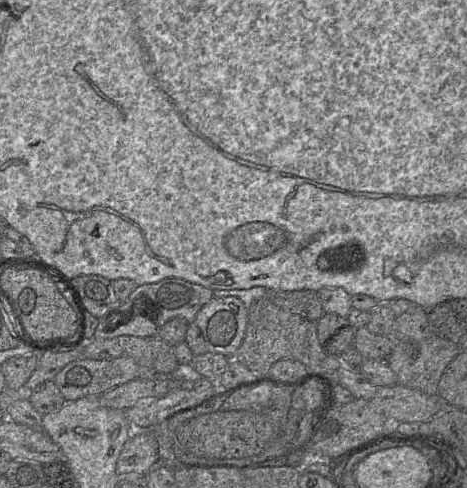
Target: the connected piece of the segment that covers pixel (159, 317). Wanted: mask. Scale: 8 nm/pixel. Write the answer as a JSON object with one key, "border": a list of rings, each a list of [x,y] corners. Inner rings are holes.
{"border":[[[168,277],[156,283],[137,285],[126,300],[130,302],[131,307],[137,309],[135,313],[146,311],[144,315],[150,317],[160,327],[175,317],[194,322],[199,310],[213,297],[211,289],[182,278]]]}

